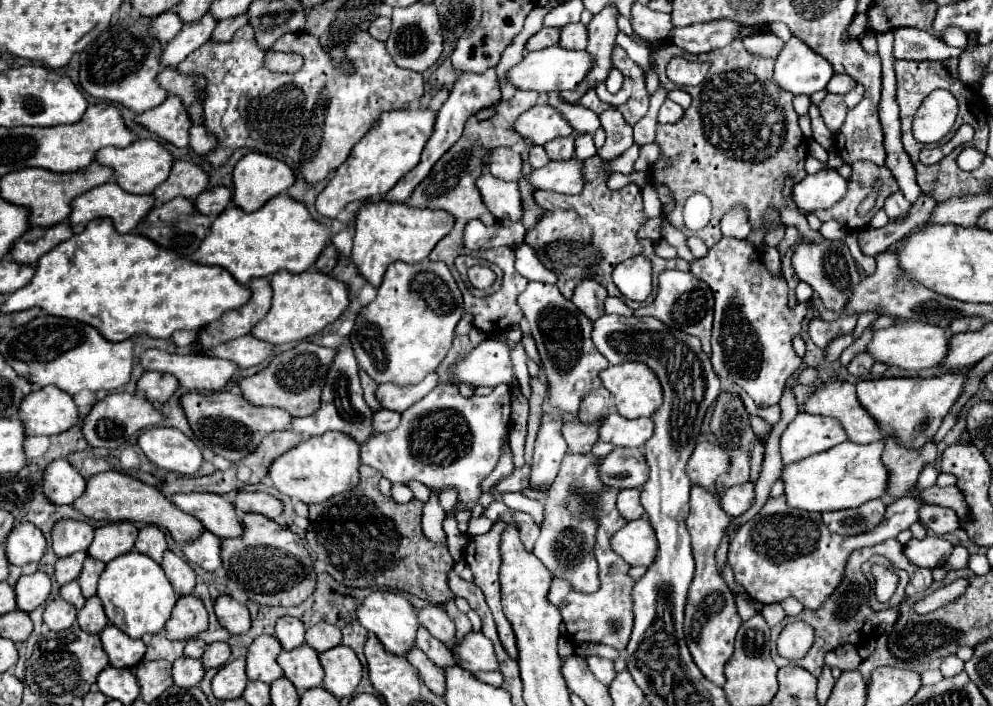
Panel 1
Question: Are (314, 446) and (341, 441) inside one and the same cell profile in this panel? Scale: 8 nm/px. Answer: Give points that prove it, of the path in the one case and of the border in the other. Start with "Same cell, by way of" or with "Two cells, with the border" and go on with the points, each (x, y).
Same cell, by way of (327, 450)

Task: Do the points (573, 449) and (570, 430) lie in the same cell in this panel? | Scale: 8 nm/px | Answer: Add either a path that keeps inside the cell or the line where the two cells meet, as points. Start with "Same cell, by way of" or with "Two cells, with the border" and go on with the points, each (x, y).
Same cell, by way of (573, 440)

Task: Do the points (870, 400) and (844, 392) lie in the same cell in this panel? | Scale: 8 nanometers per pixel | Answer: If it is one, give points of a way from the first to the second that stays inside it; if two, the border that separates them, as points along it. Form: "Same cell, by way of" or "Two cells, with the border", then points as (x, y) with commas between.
Two cells, with the border (855, 384), (856, 397), (859, 404), (870, 415), (871, 420), (874, 420), (875, 424), (878, 425), (879, 432), (883, 435), (884, 439)

